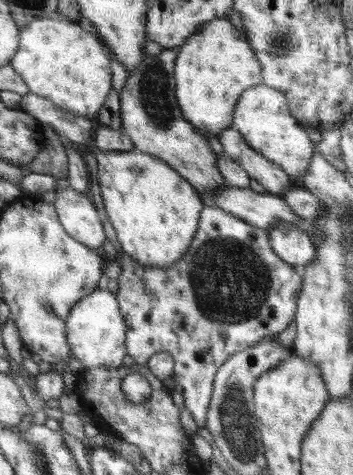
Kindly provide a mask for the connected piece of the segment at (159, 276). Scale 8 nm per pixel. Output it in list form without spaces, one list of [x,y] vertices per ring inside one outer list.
[[[204,205],[188,251],[170,267],[146,267],[122,252],[122,272],[115,294],[126,324],[127,354],[136,364],[162,352],[174,358],[172,378],[182,387],[185,406],[198,427],[205,427],[217,369],[231,355],[256,345],[264,336],[279,335],[295,317],[302,277],[295,266],[282,261],[270,245],[268,232],[218,206]]]

